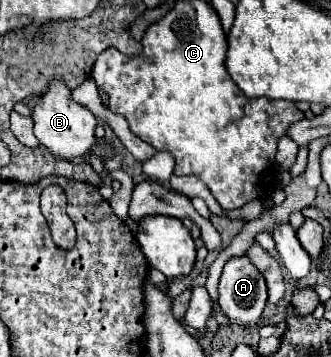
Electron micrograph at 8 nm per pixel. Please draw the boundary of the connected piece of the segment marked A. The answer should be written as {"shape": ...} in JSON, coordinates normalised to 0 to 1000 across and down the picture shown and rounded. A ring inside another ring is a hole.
{"shape":[[[707,717],[683,734],[665,807],[659,852],[671,874],[713,908],[773,902],[804,857],[804,784],[749,717]]]}

